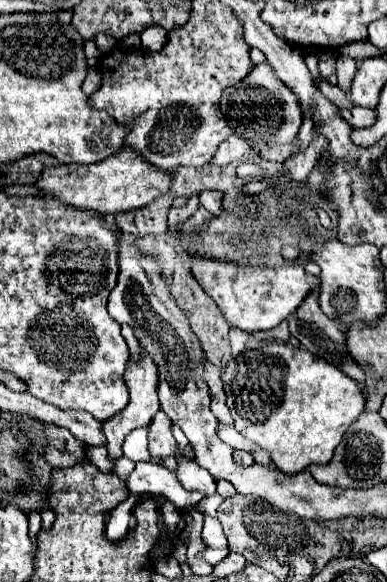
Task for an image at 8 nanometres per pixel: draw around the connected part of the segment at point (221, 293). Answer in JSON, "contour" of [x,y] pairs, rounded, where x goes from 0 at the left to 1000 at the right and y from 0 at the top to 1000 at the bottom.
{"contour":[[[501,443],[496,471],[527,502],[563,522],[599,564],[630,570],[667,570],[713,564],[786,519],[796,505],[822,505],[827,478],[796,471],[775,454],[739,454],[724,460],[605,454],[558,443]]]}

